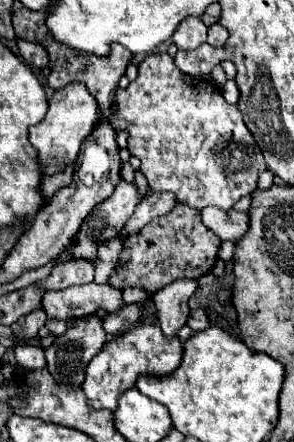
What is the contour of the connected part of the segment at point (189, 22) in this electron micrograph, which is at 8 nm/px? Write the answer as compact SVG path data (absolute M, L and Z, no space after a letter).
M187 18L179 24L171 40L179 50L195 50L207 40L207 26L201 18Z

